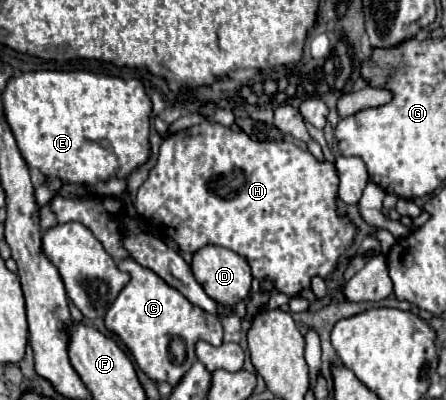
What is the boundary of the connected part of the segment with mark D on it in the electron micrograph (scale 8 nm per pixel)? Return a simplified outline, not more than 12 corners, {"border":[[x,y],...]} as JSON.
{"border":[[221,246],[201,248],[191,268],[203,290],[235,306],[249,296],[249,262]]}

